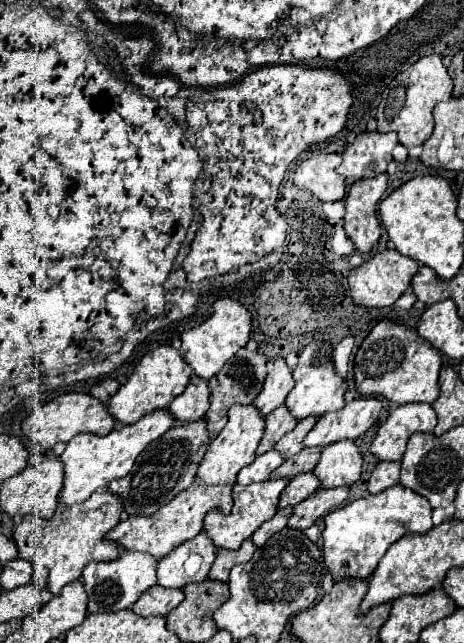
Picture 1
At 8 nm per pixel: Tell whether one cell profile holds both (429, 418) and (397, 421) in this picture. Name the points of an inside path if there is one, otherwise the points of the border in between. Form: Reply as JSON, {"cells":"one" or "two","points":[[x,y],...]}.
{"cells":"one","points":[[414,410]]}

